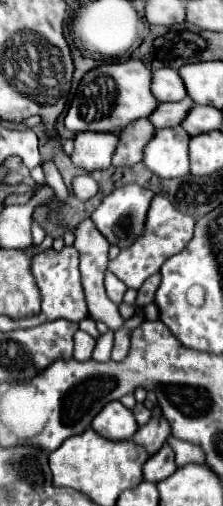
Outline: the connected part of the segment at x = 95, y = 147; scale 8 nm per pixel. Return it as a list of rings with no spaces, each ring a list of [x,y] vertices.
[[[85,131],[77,133],[71,161],[89,173],[109,169],[117,143],[119,143],[117,132]]]

